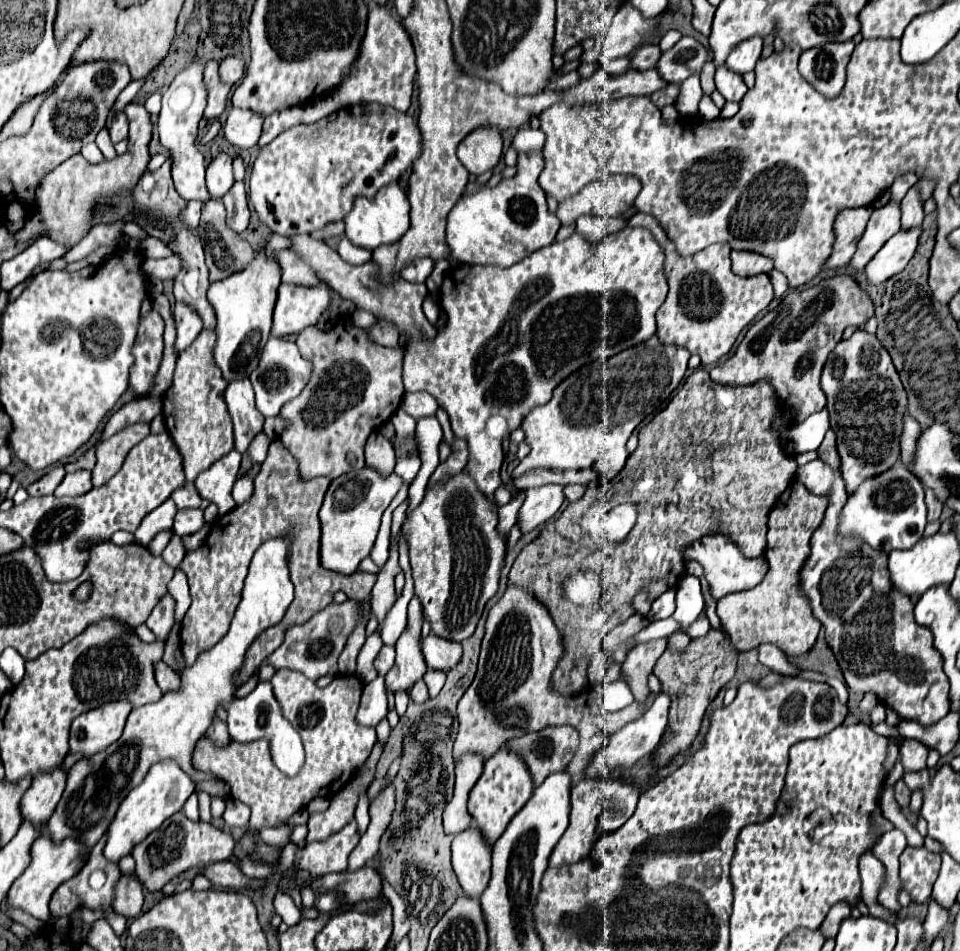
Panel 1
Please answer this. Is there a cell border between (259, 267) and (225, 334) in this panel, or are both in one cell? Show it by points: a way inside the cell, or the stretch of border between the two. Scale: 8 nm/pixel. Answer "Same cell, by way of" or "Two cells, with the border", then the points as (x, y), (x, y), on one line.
Same cell, by way of (246, 301)

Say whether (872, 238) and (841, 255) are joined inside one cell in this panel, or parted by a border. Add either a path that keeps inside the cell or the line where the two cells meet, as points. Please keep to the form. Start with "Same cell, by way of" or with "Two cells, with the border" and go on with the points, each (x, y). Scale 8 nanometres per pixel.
Two cells, with the border (848, 265), (856, 251), (858, 240), (866, 229), (872, 208)

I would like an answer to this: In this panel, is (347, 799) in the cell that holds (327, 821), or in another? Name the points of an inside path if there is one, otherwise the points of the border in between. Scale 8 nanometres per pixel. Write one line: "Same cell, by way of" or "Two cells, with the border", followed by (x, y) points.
Same cell, by way of (336, 811)

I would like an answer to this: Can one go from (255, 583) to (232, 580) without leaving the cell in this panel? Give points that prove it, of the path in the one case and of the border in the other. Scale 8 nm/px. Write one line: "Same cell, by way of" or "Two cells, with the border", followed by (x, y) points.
Two cells, with the border (226, 635), (236, 608), (240, 603), (243, 583), (253, 555), (264, 542), (278, 536), (283, 536)

